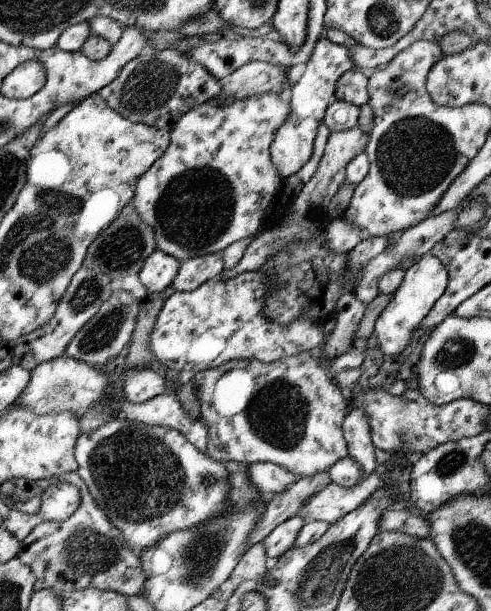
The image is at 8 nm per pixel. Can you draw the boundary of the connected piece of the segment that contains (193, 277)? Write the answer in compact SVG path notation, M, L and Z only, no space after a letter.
M221 253L188 259L181 265L179 273L172 281L172 287L176 292L192 292L206 281L219 276L223 269Z

